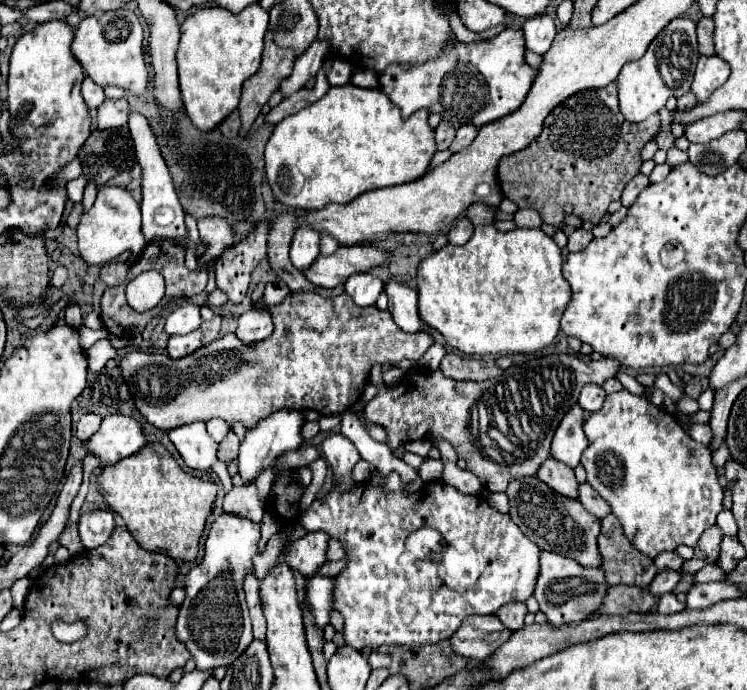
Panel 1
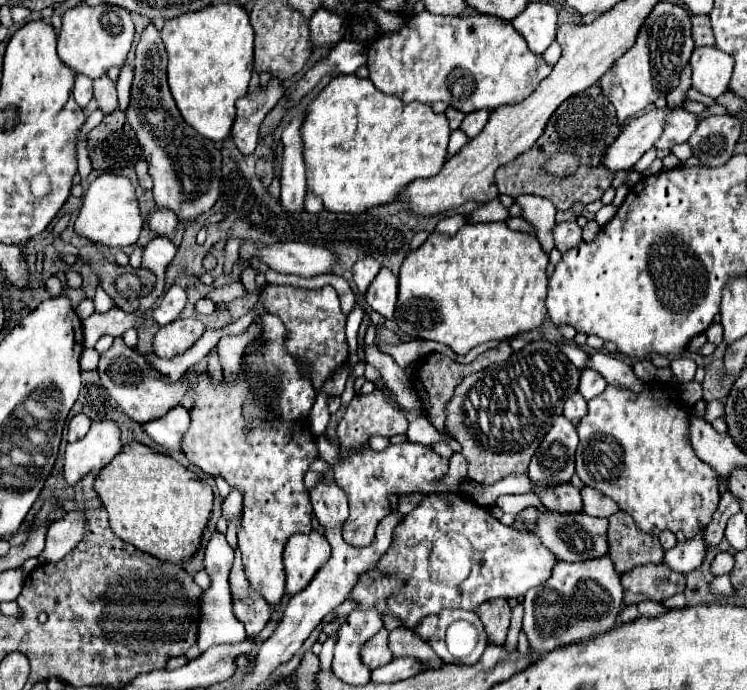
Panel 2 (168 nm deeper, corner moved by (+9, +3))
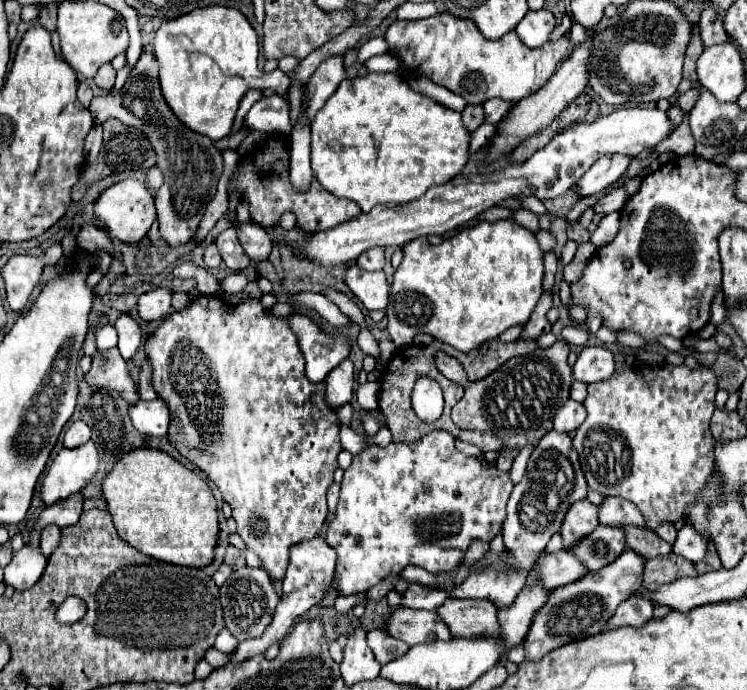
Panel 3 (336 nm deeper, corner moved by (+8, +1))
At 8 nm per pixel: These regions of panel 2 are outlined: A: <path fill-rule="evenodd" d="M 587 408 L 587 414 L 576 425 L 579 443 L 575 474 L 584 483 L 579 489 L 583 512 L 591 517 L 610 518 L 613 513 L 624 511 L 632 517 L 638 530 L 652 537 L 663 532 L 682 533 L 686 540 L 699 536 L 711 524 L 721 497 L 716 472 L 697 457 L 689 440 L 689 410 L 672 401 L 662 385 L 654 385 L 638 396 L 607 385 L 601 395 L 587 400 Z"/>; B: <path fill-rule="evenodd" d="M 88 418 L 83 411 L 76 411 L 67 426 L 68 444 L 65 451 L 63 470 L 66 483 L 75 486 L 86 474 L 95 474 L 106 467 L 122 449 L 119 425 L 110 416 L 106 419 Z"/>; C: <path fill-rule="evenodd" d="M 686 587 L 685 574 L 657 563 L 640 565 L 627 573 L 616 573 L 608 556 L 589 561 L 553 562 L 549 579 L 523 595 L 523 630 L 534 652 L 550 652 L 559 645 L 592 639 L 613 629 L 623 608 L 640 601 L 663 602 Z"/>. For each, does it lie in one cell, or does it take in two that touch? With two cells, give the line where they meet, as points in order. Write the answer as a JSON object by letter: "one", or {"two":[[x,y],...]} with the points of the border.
{"A":{"two":[[584,485],[587,484],[607,495],[617,505],[619,510]]},"B":{"two":[[92,418],[87,432],[79,439],[68,442]]},"C":{"two":[[621,574],[619,581],[622,587],[622,608]]}}

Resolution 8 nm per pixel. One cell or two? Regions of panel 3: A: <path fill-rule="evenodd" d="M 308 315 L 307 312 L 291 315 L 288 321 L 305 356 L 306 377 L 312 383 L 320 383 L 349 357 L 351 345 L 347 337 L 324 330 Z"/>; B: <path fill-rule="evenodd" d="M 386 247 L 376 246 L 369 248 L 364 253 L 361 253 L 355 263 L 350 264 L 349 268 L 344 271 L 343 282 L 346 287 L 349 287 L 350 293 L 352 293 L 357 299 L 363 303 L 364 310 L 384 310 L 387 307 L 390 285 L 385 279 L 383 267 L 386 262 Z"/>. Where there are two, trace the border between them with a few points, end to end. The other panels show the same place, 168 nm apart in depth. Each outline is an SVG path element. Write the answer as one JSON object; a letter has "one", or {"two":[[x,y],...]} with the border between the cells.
{"A":"one","B":{"two":[[354,263],[365,270],[381,270]]}}

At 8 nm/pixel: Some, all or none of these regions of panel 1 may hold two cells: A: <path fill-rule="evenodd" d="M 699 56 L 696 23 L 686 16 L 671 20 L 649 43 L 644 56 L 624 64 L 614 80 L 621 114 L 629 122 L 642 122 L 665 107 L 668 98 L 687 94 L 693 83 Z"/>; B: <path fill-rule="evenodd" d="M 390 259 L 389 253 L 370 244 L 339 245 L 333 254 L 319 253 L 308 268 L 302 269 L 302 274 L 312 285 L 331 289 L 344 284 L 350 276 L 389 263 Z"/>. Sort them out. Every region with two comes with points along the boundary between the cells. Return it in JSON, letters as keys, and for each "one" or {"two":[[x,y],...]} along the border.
{"A":"one","B":"one"}

